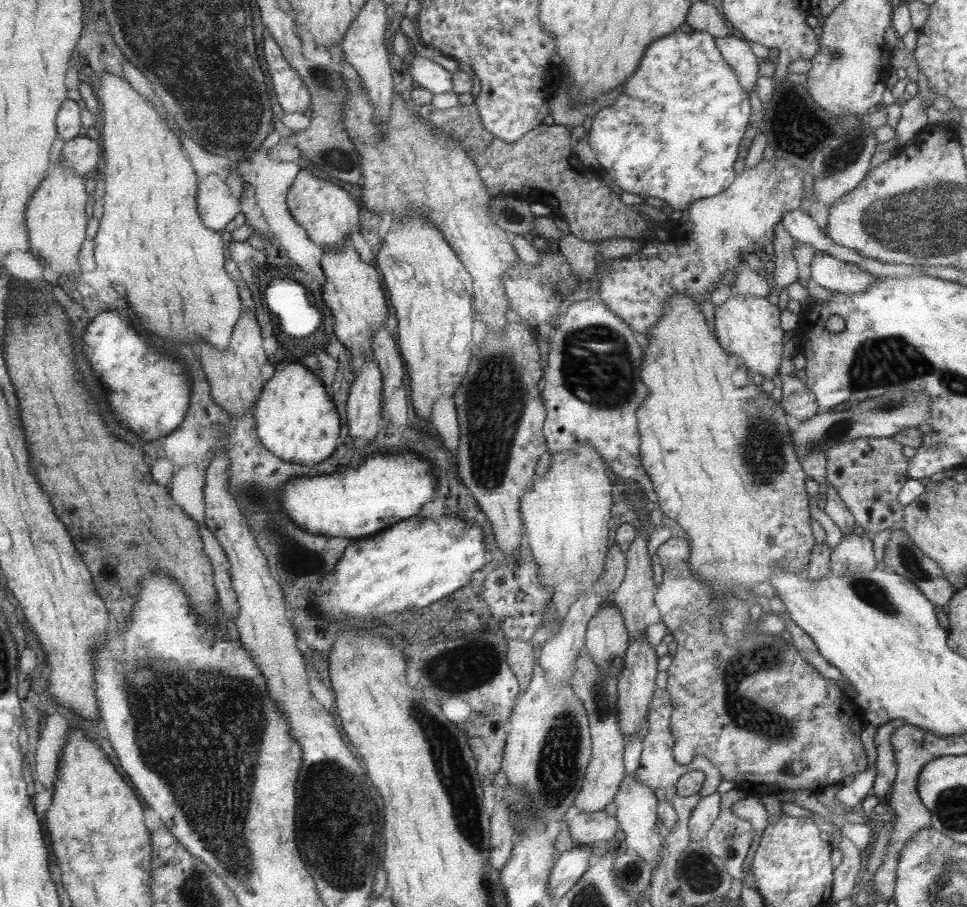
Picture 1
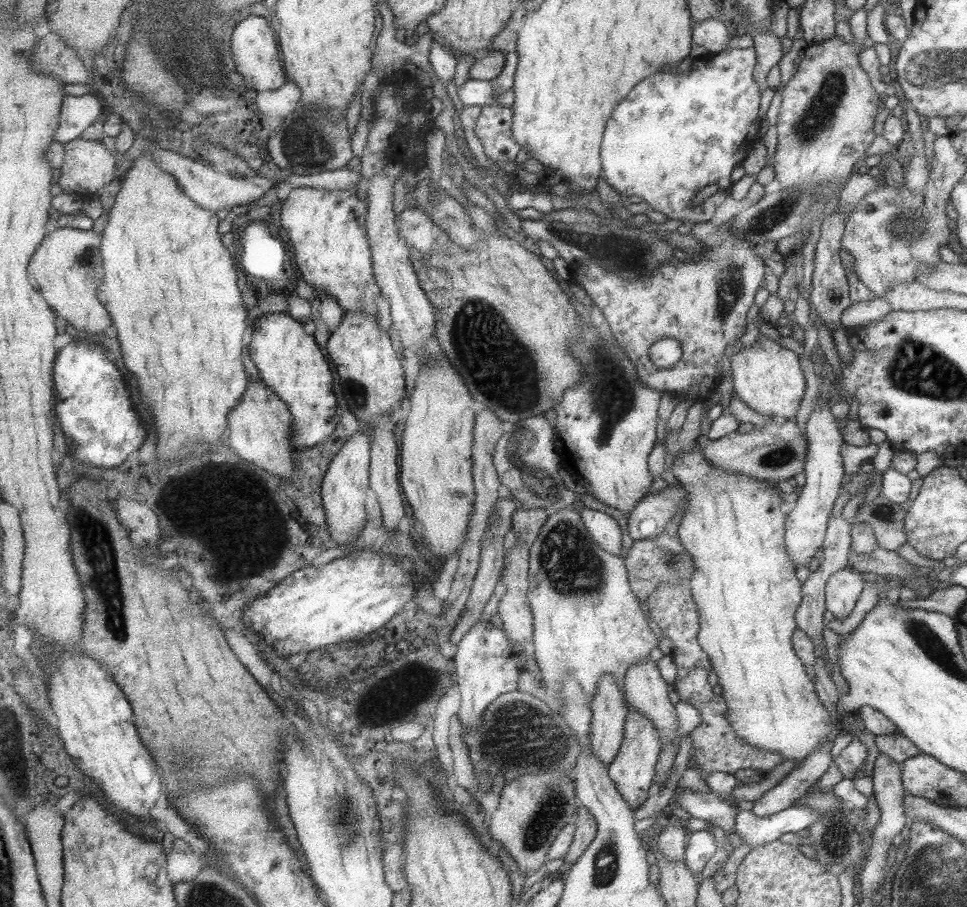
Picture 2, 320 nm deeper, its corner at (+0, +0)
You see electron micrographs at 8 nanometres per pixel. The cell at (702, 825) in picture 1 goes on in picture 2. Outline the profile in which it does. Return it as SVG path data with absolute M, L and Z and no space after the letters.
M706 830L688 833L686 837L686 848L684 851L683 865L699 876L699 873L706 867L707 861L715 854L717 846L713 837Z

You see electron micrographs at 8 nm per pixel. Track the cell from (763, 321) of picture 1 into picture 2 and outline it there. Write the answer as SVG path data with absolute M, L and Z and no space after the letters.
M767 329L766 332L761 330L750 348L737 346L728 356L733 379L732 392L737 395L737 399L757 414L770 418L777 416L783 420L793 418L803 398L805 380L799 370L797 356L791 350L777 344L772 330Z

